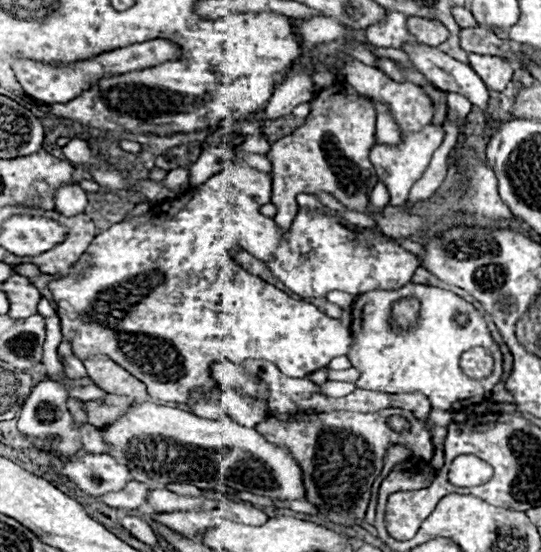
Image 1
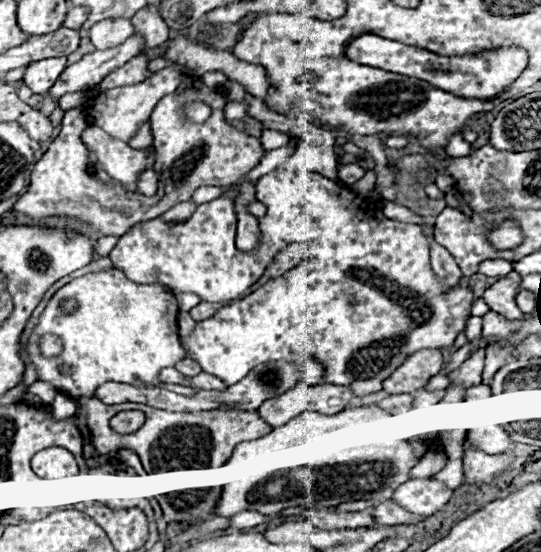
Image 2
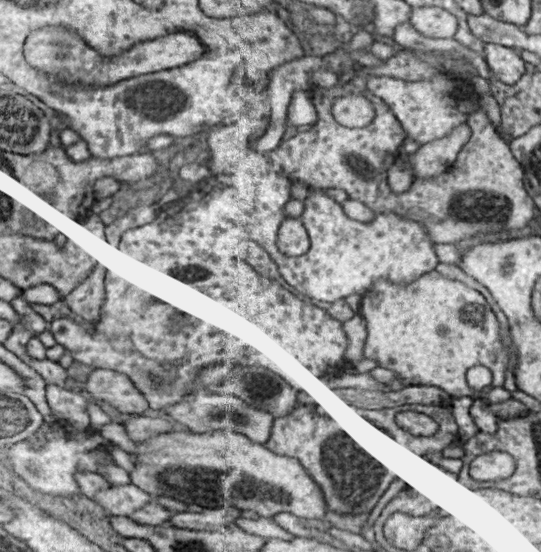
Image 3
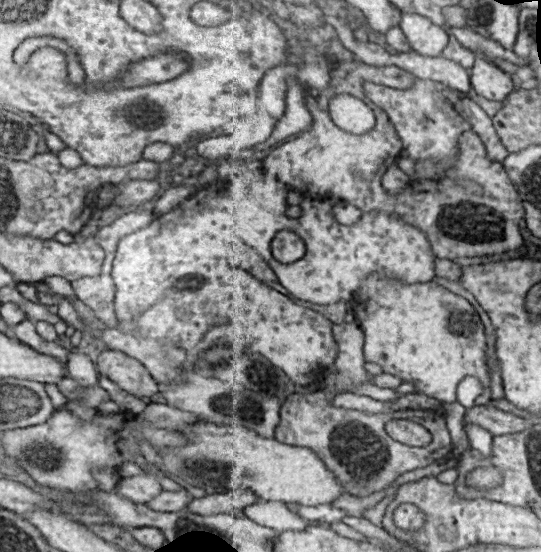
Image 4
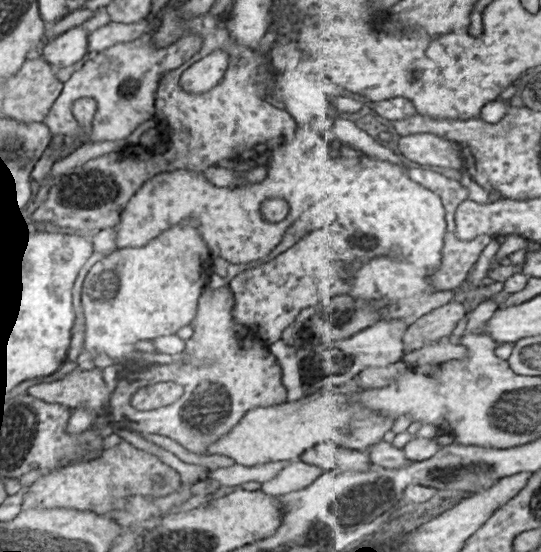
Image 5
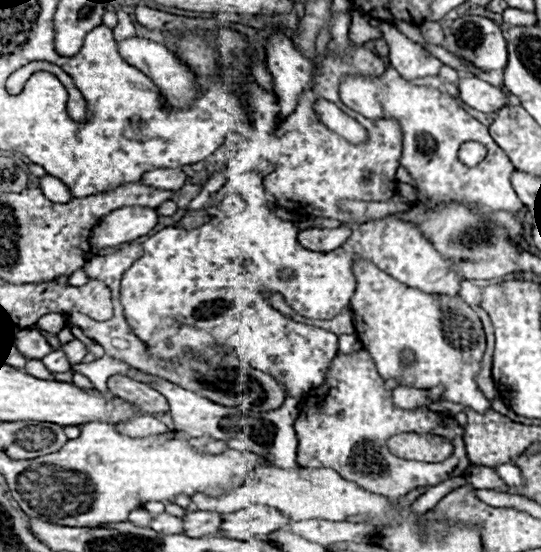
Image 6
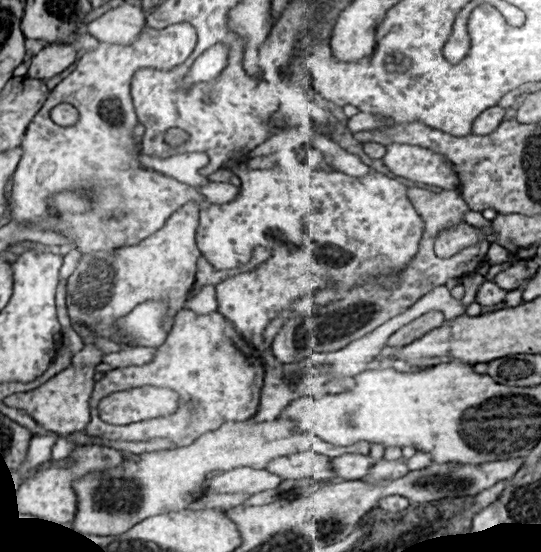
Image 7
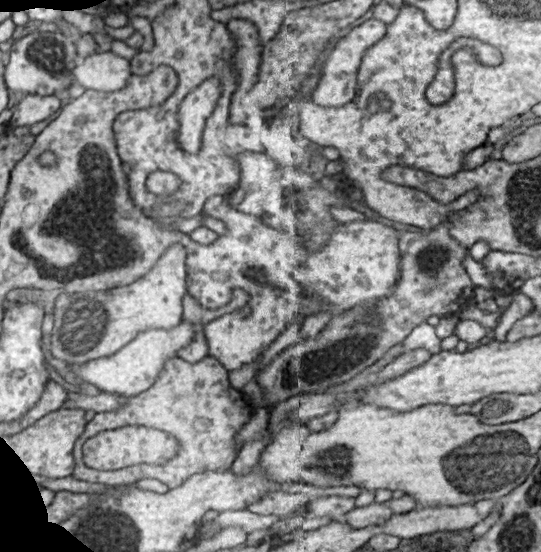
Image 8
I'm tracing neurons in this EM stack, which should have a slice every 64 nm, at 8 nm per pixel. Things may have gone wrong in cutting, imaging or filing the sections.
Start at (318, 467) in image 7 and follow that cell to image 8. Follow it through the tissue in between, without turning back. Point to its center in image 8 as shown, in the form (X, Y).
(277, 502)

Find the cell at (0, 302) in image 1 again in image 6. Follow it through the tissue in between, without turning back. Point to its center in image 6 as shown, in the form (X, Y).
(29, 342)

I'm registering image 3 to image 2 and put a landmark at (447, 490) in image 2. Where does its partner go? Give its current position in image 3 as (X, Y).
(87, 491)

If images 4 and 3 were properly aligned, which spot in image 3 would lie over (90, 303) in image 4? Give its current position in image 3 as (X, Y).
(81, 315)

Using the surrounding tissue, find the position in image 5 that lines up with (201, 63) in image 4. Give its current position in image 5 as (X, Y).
(353, 22)

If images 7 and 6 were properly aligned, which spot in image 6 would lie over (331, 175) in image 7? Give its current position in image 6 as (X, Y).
(210, 230)

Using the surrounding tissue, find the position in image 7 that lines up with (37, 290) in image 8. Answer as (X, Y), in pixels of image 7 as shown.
(52, 244)

